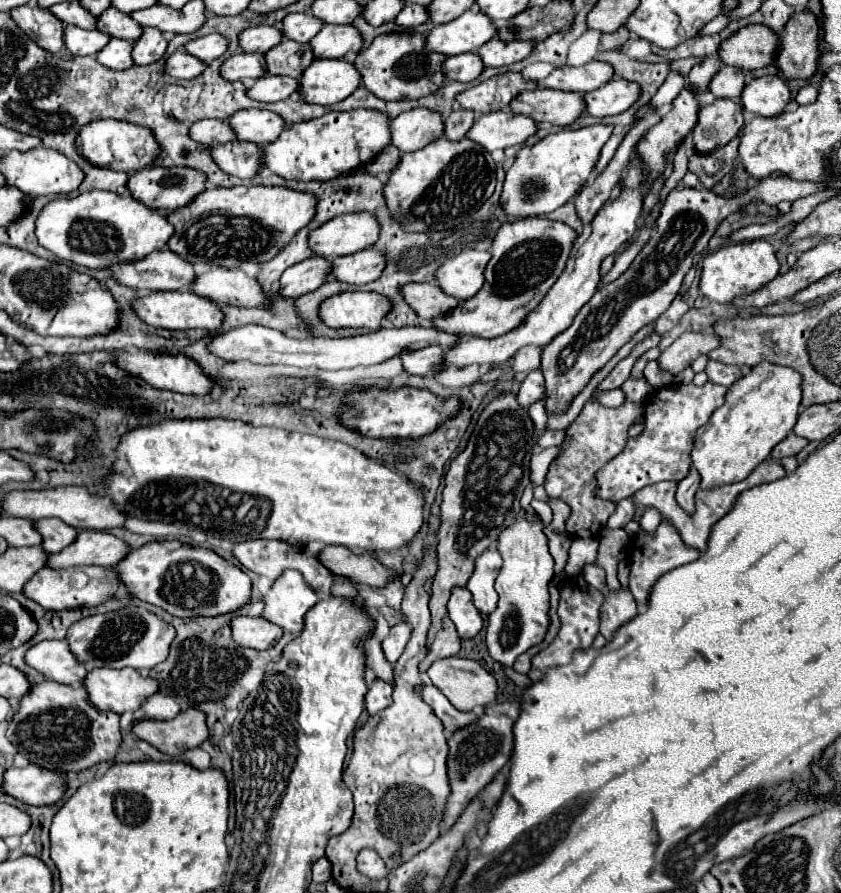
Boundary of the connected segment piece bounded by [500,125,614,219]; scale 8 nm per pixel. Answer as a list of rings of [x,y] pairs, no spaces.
[[[590,125],[582,129],[562,129],[516,153],[512,167],[506,171],[500,207],[510,217],[536,217],[562,207],[576,191],[582,189],[592,173],[602,145],[612,135],[612,125]]]

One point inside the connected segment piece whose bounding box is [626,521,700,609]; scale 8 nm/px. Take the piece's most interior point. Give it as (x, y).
(652, 554)

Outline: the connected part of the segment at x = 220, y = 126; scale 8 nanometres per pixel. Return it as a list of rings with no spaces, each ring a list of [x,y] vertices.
[[[204,119],[204,121],[196,121],[190,127],[192,141],[200,143],[200,145],[218,145],[218,143],[228,143],[234,141],[236,135],[230,129],[230,125],[226,125],[226,121],[218,121],[218,119]]]

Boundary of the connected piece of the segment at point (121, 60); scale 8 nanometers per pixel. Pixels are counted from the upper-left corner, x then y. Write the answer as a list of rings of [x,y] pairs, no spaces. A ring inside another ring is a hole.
[[[110,39],[104,49],[96,55],[96,61],[108,69],[128,69],[132,67],[132,43],[124,39]]]

